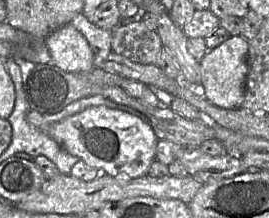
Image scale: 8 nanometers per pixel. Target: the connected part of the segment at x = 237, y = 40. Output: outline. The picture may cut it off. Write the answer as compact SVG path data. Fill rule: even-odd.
M241 35L239 36L230 36L225 42L220 44L219 46L208 50L203 59L200 61L200 68L201 68L201 83L199 87L193 87L198 88L204 97L210 101L212 104L214 104L217 107L223 108L223 109L237 109L242 106L244 95L245 95L245 83L246 83L246 77L248 73L248 64L247 64L247 55L249 50L249 41L247 41L245 38L243 38Z

